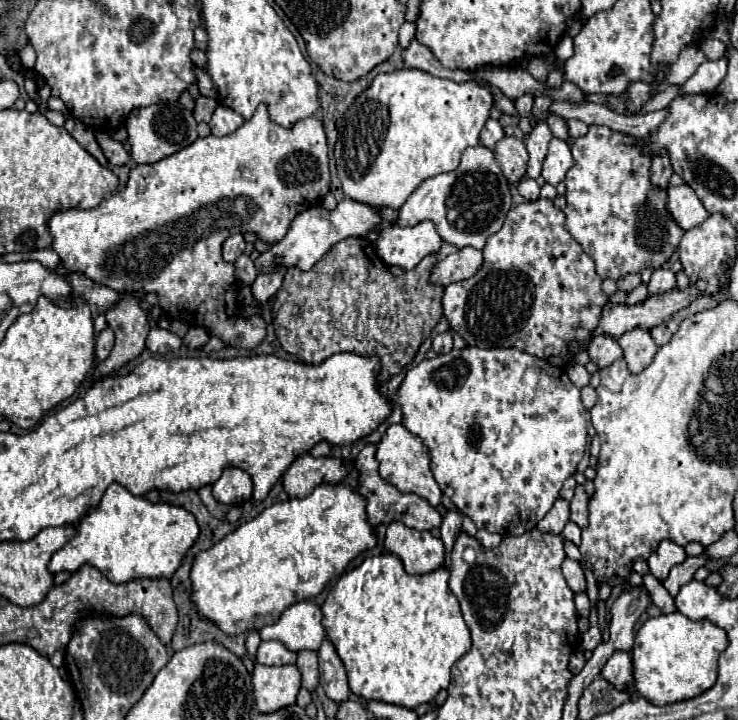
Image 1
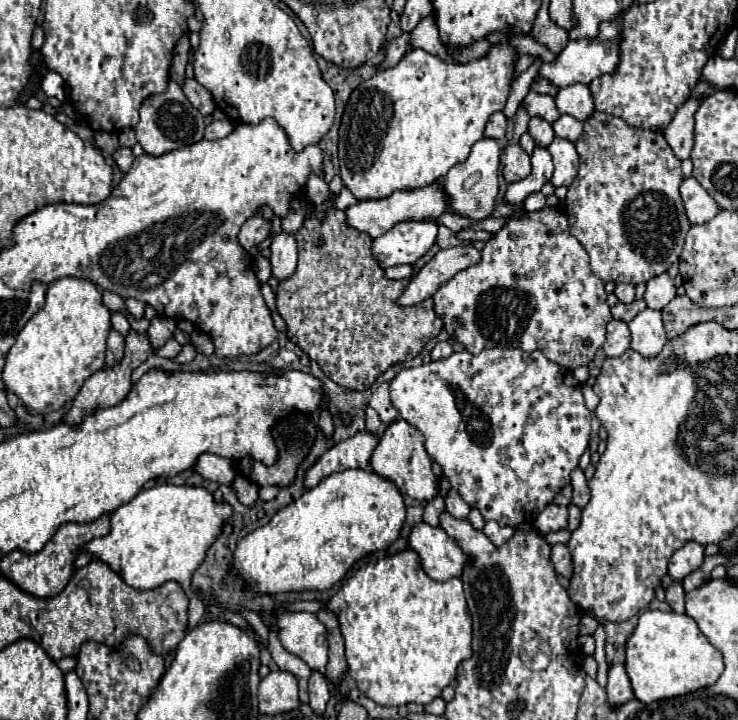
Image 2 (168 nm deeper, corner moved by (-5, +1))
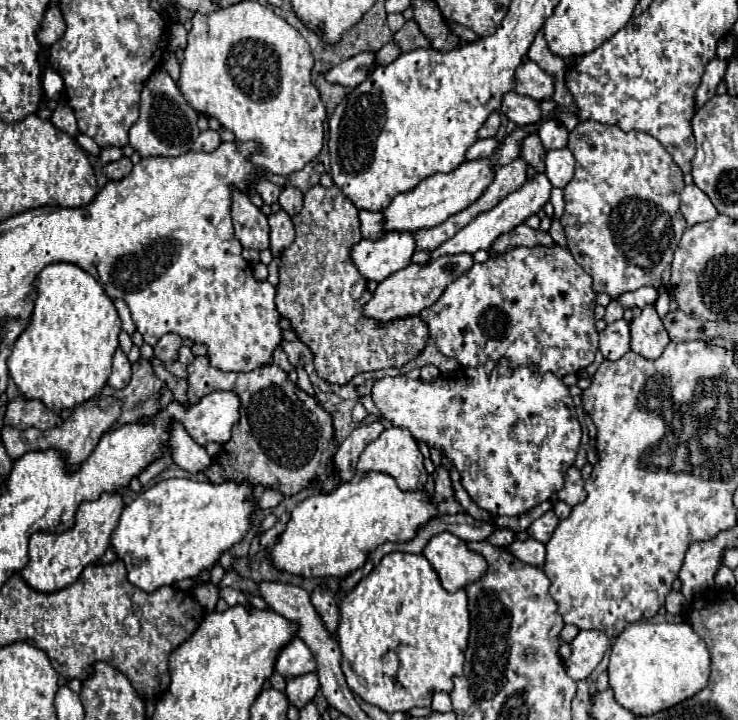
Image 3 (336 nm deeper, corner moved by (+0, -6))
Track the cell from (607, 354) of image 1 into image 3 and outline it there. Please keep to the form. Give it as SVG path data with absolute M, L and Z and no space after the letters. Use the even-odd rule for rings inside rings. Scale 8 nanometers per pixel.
M619 319L599 333L599 351L605 359L617 361L629 351L629 323Z

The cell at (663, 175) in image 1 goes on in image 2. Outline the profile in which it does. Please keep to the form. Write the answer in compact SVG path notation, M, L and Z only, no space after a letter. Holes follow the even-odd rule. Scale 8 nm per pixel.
M688 98L684 102L684 106L676 112L674 120L664 130L666 142L670 144L670 148L674 150L674 154L680 160L690 158L690 150L694 144L694 114L696 114L696 108L700 106L702 100L704 98L700 98L700 100Z

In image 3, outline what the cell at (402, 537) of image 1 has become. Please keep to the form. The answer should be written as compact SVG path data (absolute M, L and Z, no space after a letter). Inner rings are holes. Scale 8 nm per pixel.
M451 533L433 535L425 545L423 555L437 571L441 587L451 593L473 583L487 569L485 559L469 551L467 543Z

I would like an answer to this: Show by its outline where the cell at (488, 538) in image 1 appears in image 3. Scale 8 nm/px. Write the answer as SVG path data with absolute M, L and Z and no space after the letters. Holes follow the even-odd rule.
M495 529L495 531L487 537L487 541L489 541L491 545L497 545L497 547L509 547L509 545L515 541L515 535L513 535L513 531L509 531L509 529Z

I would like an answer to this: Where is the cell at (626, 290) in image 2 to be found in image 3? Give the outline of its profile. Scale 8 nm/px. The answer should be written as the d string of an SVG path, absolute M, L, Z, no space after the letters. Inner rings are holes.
M613 299L609 305L607 305L607 313L605 313L605 321L607 323L613 323L613 321L617 321L617 319L623 319L623 305L617 301L617 299Z

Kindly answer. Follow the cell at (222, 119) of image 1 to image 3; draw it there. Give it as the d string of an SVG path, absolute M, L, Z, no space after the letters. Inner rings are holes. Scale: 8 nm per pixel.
M207 129L207 131L203 131L203 133L195 139L193 149L195 149L195 151L213 151L215 147L219 147L219 143L221 143L219 133L213 131L213 129Z

